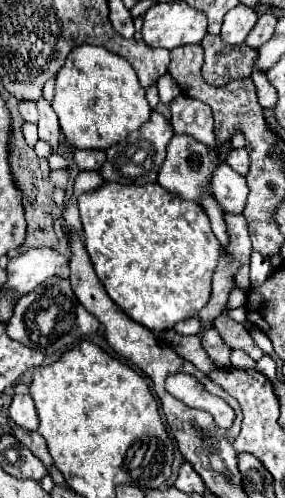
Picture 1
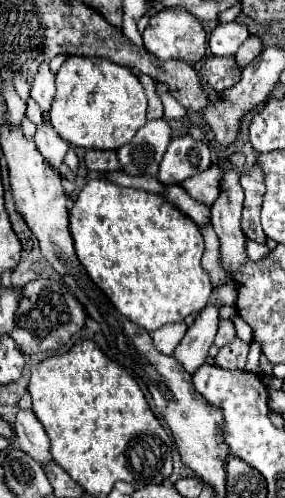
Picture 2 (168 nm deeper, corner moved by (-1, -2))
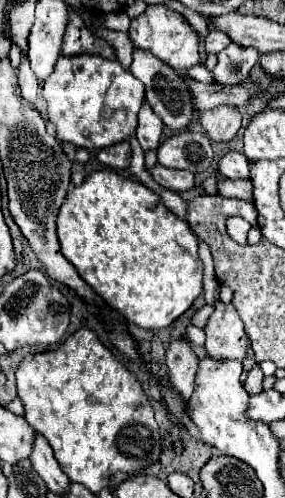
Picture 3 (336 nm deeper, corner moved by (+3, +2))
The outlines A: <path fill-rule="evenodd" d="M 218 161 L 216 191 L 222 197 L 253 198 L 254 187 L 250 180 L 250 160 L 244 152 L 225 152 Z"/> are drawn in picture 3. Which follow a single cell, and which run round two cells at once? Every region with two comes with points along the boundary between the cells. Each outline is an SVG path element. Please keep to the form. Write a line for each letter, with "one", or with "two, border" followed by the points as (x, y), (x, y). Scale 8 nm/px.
A: two, border (217, 175), (219, 174), (229, 179), (249, 180)

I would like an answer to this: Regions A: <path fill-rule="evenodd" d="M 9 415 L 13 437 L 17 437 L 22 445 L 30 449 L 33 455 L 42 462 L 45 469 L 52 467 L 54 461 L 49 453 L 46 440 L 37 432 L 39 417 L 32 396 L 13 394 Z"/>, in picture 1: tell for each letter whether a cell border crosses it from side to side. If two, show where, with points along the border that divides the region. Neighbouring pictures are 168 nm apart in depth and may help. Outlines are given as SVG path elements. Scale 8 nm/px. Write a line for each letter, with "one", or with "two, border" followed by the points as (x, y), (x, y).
A: two, border (11, 423), (25, 430), (36, 432)

